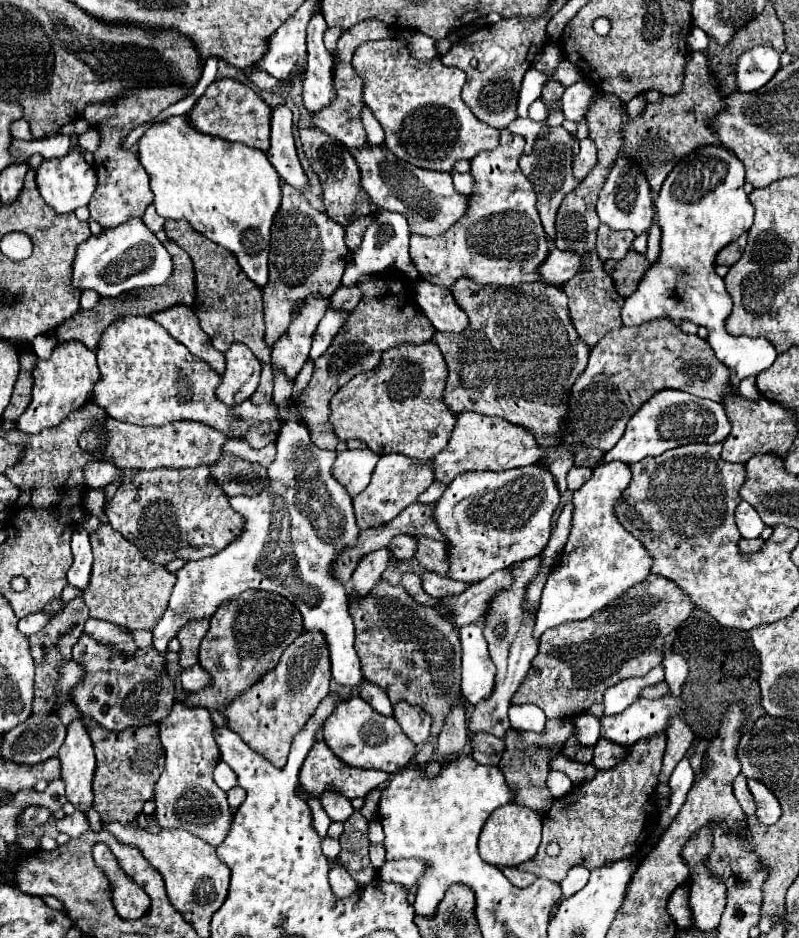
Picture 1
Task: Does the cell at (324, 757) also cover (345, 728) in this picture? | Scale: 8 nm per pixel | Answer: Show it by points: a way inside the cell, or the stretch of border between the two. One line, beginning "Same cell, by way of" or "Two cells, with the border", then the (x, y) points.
Two cells, with the border (324, 740), (329, 749), (341, 761), (365, 769), (384, 771), (390, 776)

